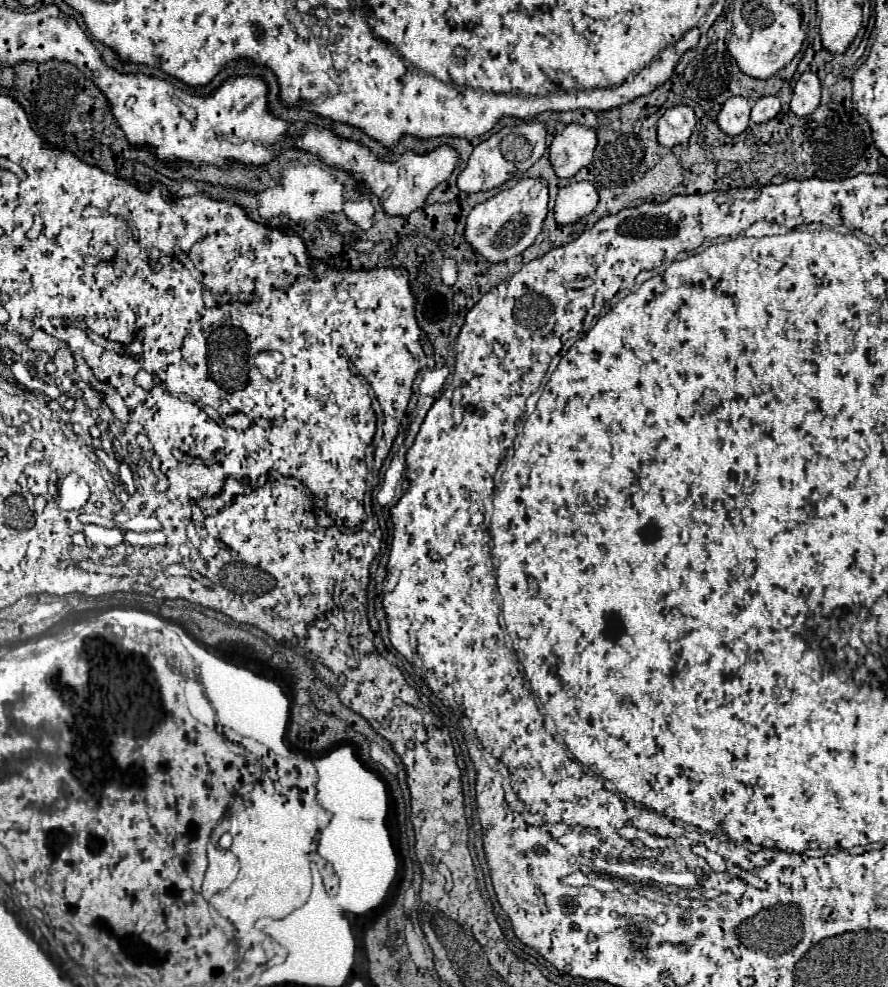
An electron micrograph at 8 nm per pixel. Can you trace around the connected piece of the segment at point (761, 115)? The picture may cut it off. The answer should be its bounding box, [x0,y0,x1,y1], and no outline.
[750,95,780,123]

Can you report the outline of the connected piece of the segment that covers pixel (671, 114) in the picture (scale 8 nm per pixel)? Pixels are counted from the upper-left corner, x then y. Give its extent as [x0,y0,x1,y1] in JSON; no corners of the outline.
[658,105,696,147]

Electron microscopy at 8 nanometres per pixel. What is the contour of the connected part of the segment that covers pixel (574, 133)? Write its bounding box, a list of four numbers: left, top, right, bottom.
[550,125,598,177]

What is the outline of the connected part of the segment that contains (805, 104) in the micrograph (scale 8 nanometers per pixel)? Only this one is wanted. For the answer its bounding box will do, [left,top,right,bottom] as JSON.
[790,71,820,117]

